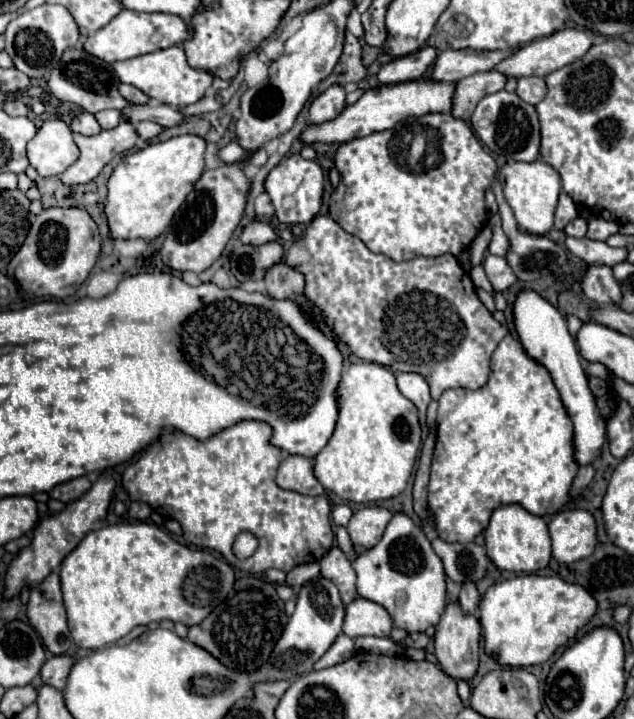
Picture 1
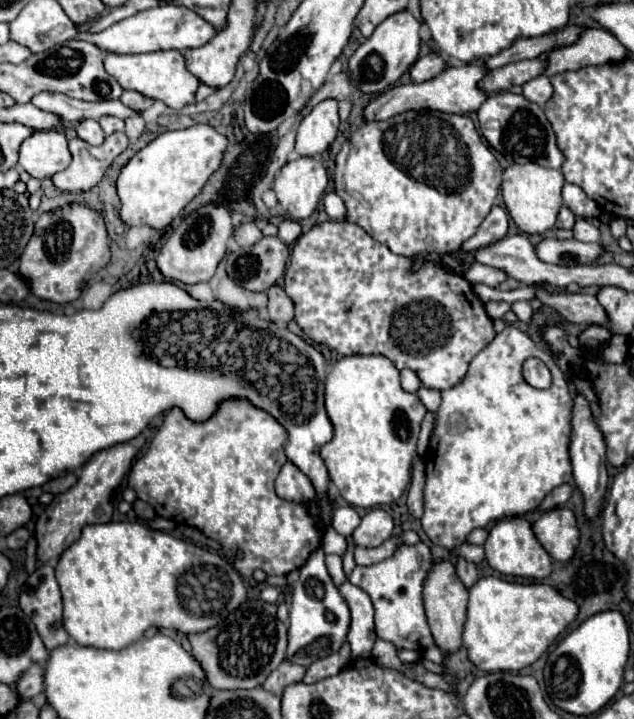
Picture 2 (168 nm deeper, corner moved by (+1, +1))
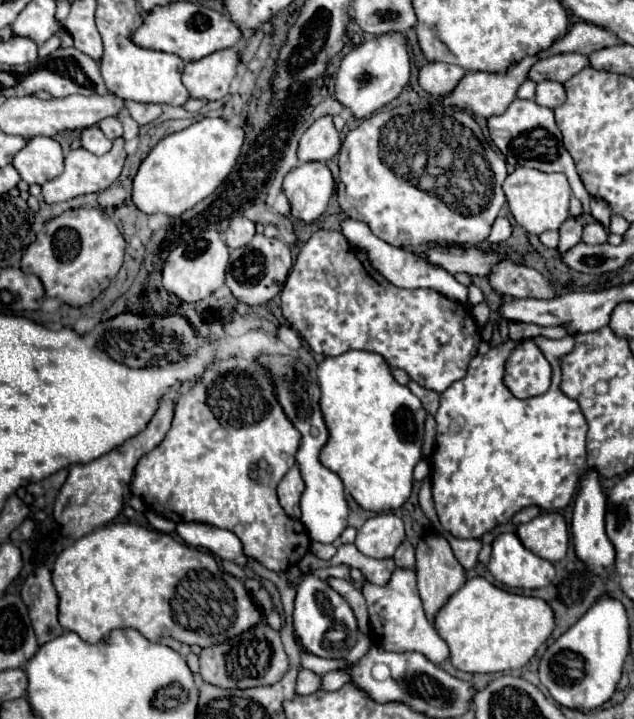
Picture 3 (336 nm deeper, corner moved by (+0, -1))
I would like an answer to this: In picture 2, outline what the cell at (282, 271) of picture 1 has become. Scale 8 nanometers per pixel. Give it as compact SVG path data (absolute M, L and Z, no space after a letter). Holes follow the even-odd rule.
M273 285L269 291L269 319L281 327L285 327L293 319L293 301L285 295L285 291Z

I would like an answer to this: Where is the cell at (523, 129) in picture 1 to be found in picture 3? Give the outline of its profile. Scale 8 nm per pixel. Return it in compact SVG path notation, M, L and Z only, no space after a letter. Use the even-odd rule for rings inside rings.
M514 99L508 109L502 115L494 115L488 119L488 131L490 131L490 139L496 143L496 147L502 151L502 155L506 157L506 163L512 167L518 165L528 165L532 169L544 171L544 173L564 173L570 181L570 187L574 191L574 195L582 201L586 213L588 213L588 205L590 205L590 195L584 189L574 161L570 157L570 153L566 151L564 143L562 143L562 133L554 123L554 113L552 109L540 107L534 101L524 101L524 99Z

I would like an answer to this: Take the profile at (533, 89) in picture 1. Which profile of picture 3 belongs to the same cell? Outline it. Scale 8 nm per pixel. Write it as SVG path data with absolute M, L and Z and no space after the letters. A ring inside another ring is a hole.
M542 81L536 85L536 97L534 101L542 107L548 107L548 109L556 109L558 105L562 105L566 99L566 93L564 93L564 85L562 83L556 83L556 81Z

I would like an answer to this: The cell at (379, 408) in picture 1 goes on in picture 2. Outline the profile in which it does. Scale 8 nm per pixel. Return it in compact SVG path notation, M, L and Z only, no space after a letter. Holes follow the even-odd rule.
M351 355L335 361L325 379L325 407L335 429L335 437L321 447L321 459L325 461L331 483L339 489L341 497L353 507L363 509L387 505L399 499L411 481L419 425L427 409L415 393L403 391L399 385L399 371L393 361L385 355Z

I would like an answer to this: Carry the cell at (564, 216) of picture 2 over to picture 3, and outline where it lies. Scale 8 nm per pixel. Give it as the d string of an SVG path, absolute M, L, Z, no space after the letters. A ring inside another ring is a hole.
M568 217L562 223L562 227L560 227L560 245L558 245L558 251L564 253L564 251L568 251L570 247L574 247L580 241L582 241L582 225L574 217Z

